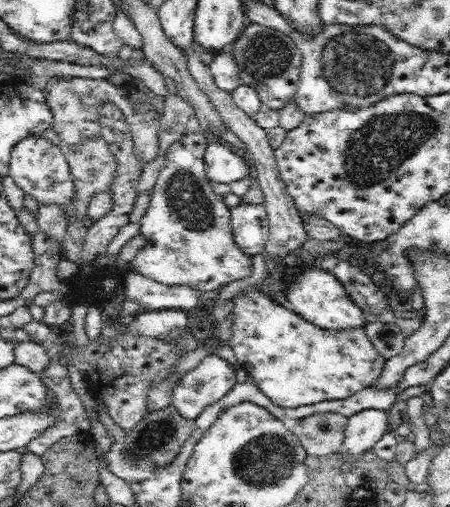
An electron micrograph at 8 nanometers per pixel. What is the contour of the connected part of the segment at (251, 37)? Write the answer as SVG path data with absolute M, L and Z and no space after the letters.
M250 23L244 26L233 44L232 55L242 81L255 88L262 102L269 107L278 110L289 98L296 96L302 52L289 33L263 24Z

